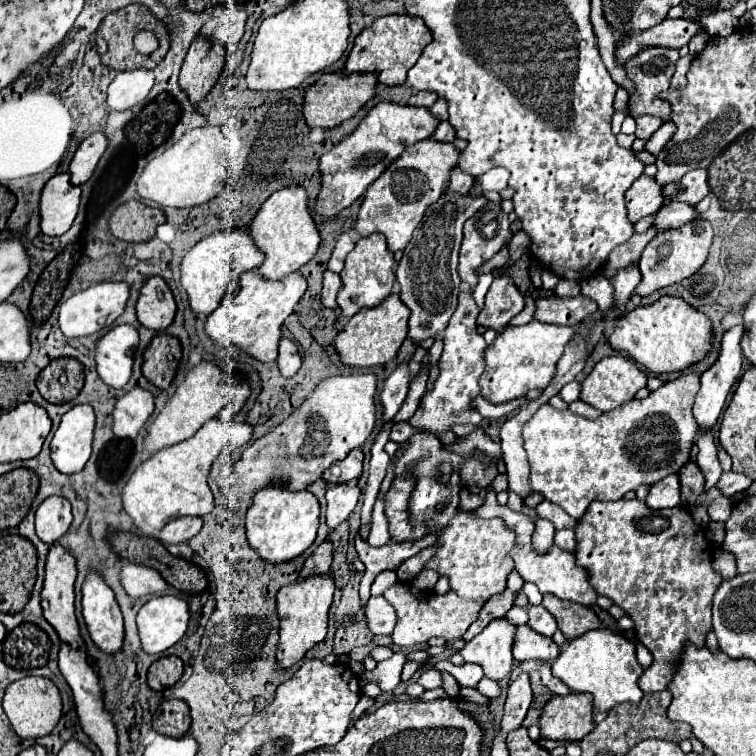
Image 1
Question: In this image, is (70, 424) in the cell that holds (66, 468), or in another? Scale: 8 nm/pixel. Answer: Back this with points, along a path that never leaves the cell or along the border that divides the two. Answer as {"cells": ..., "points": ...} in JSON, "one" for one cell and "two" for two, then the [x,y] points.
{"cells":"one","points":[[65,446]]}

